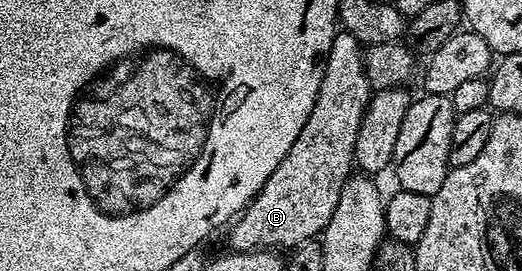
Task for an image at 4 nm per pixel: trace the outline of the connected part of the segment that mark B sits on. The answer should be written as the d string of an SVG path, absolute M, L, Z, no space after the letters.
M337 32L324 63L324 78L314 111L310 111L310 119L306 119L306 127L298 131L298 139L294 139L290 151L286 151L286 159L278 163L274 175L266 179L248 208L235 218L232 234L228 237L232 244L229 246L244 251L275 250L277 247L291 251L304 241L323 234L330 223L330 215L334 215L334 207L338 207L344 182L353 176L354 143L373 92L364 70L360 42L354 35Z

